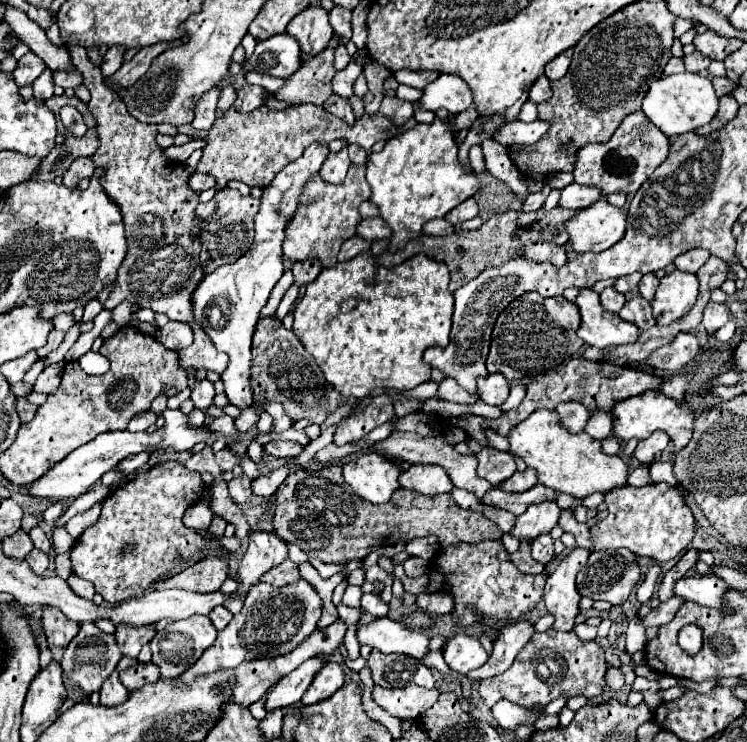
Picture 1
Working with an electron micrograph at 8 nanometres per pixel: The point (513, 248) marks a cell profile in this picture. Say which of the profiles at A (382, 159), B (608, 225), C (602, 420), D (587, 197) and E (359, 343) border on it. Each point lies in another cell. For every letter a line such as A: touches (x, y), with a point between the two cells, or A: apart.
A: touches (403, 245)
B: touches (564, 226)
C: apart
D: touches (566, 208)
E: touches (426, 257)

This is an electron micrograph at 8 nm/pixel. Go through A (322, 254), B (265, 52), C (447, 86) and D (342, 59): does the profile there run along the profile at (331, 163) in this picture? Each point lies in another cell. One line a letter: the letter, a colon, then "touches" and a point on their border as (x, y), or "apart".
A: touches (333, 183)
B: apart
C: apart
D: apart

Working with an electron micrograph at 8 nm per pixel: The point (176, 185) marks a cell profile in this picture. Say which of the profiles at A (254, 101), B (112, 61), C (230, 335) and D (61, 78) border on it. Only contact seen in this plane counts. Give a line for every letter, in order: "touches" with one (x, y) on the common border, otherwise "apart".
A: apart
B: touches (101, 73)
C: touches (204, 330)
D: touches (81, 76)

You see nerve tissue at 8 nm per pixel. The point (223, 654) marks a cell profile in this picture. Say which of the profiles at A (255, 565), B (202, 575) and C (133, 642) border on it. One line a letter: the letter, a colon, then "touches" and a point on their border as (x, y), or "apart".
A: touches (248, 589)
B: apart
C: apart

